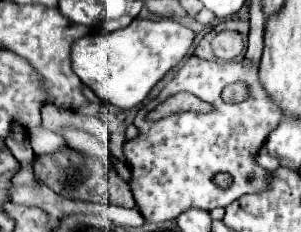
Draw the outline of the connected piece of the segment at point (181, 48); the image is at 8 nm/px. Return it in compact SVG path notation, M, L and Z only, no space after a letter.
M134 18L122 30L78 38L72 44L70 60L74 74L104 104L130 110L140 106L148 98L152 88L184 60L192 42L194 32L172 18L154 18L154 20Z

